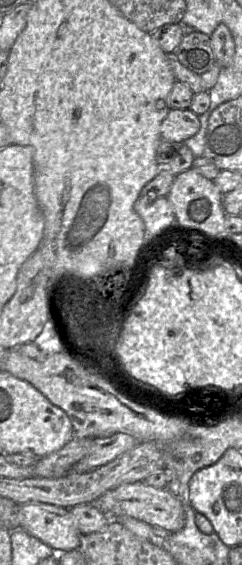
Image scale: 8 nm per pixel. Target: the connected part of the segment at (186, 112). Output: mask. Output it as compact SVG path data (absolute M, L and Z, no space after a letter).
M170 109L161 123L161 139L184 142L200 128L199 116L189 109Z

